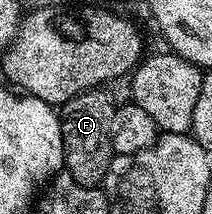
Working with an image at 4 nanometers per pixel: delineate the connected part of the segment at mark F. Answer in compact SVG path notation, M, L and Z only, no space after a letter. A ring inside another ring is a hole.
M104 90L83 92L70 98L59 109L60 133L64 147L64 168L78 182L87 188L103 185L104 175L112 164L112 119L117 105L112 104Z

